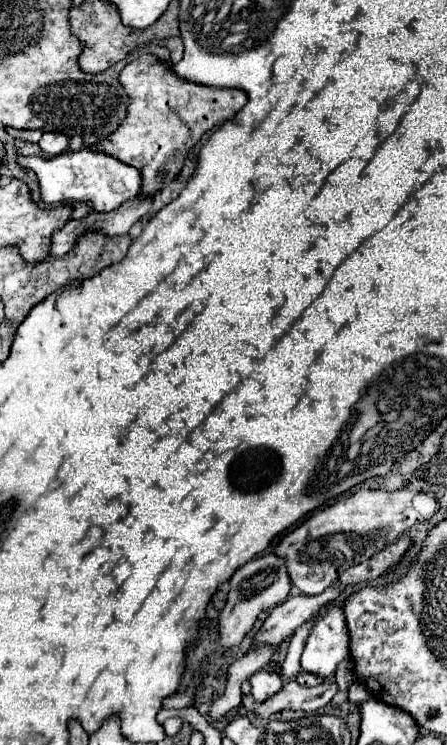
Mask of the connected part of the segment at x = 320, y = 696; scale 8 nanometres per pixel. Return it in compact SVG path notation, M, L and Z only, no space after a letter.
M335 676L324 681L313 688L303 688L295 680L287 684L287 688L279 690L275 696L265 700L257 710L255 718L269 718L275 712L293 708L293 710L305 710L305 712L315 712L326 706L338 692L338 685Z

